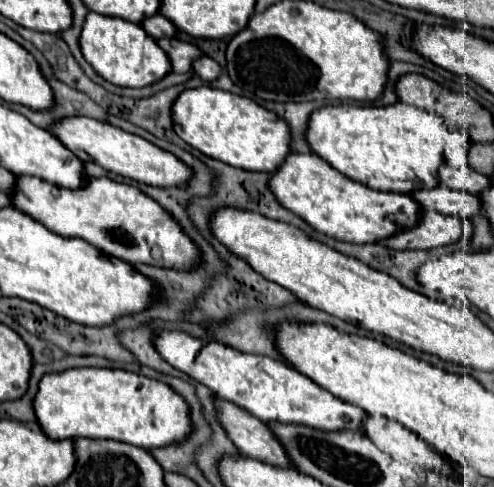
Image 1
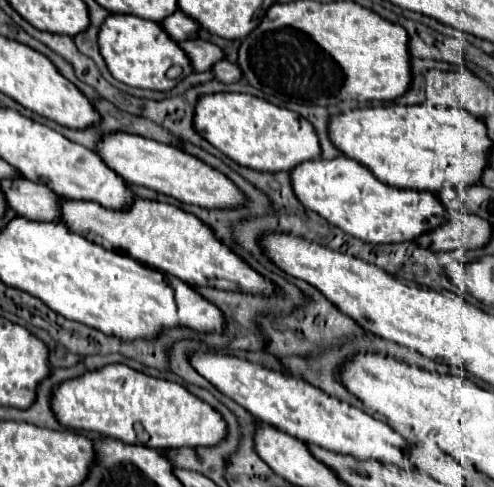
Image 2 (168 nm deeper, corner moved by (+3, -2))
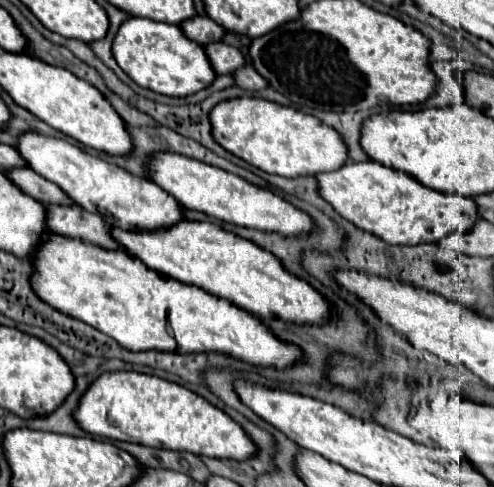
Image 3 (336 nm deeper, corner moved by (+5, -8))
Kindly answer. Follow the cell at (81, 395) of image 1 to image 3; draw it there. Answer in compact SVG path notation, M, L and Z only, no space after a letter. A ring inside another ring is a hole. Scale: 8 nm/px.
M104 372L100 378L96 378L84 396L80 398L76 410L74 410L74 422L92 436L104 436L110 440L120 442L138 442L152 448L165 448L174 451L190 452L196 456L208 456L208 458L234 458L240 460L242 456L252 456L256 452L256 446L248 438L248 434L222 410L206 402L202 396L186 390L184 386L178 386L174 382L138 374L138 372Z

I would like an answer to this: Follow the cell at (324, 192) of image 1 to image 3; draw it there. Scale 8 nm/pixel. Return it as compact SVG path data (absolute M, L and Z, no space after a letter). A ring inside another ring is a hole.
M346 162L334 172L318 174L316 182L320 198L326 200L344 220L386 244L398 242L400 246L416 246L424 242L438 242L450 232L466 232L478 220L472 198L430 190L408 174L388 170L376 162Z

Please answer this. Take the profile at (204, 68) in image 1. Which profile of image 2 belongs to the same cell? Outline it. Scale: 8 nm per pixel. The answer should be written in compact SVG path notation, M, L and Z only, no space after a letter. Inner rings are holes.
M220 60L220 62L214 66L212 72L216 74L216 80L220 80L220 82L224 82L224 84L232 84L232 82L238 82L238 80L242 78L242 76L240 76L240 68L238 68L236 64L228 62L228 60Z

